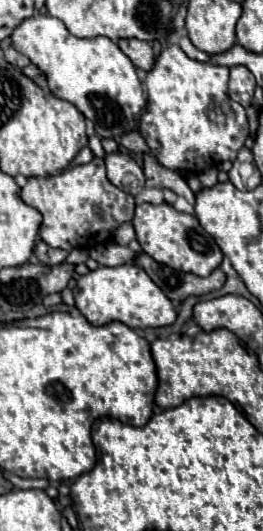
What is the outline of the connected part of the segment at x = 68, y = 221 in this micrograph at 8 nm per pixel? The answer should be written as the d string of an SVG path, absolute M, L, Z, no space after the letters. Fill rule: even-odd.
M94 157L86 165L76 165L60 175L30 177L22 187L22 201L36 207L44 221L40 225L40 237L50 247L72 251L76 247L90 249L98 243L110 241L118 225L132 221L134 197L114 187L106 177L102 157Z

